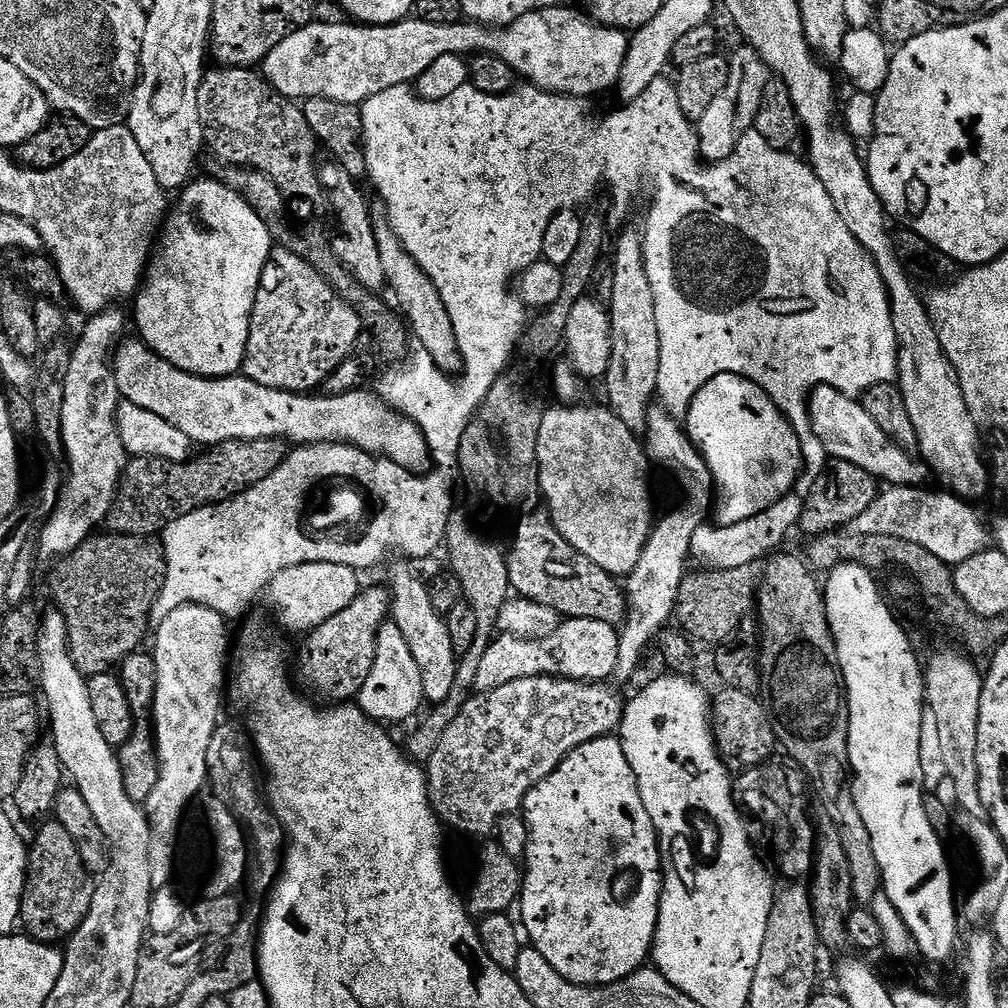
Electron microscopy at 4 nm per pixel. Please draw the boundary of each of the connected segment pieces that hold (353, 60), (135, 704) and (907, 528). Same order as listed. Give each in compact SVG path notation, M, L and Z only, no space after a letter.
M535 8L522 14L513 24L489 26L475 22L435 24L419 18L405 18L397 24L316 24L309 22L297 27L262 61L262 75L286 98L303 102L321 96L334 102L363 105L365 100L382 94L382 90L402 88L416 82L422 73L436 59L444 54L464 56L465 54L487 54L497 56L512 67L512 71L527 78L545 92L556 92L560 96L589 98L604 92L615 85L624 64L624 54L630 39L627 31L619 28L606 28L597 24L591 15L583 16L572 8Z
M137 650L118 665L118 675L130 702L133 723L130 738L118 750L120 765L124 767L124 781L128 792L137 802L147 802L160 781L160 759L156 756L156 734L152 723L152 707L156 694L156 663L147 651Z
M892 486L887 490L881 491L876 500L866 507L866 510L854 518L850 528L857 536L866 534L886 534L890 538L904 538L915 545L922 546L925 550L930 550L931 554L940 558L942 562L955 566L966 562L966 558L974 558L974 554L987 552L990 548L990 528L983 524L976 517L976 512L972 508L967 508L965 501L960 498L953 498L951 495L943 494L938 496L932 492L922 492L916 486Z

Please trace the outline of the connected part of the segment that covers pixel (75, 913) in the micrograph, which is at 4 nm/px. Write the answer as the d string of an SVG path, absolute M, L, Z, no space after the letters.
M54 818L45 819L40 826L28 849L28 874L20 903L20 924L32 939L59 945L71 938L78 926L82 926L86 914L90 914L97 881L82 862L82 854L66 826Z

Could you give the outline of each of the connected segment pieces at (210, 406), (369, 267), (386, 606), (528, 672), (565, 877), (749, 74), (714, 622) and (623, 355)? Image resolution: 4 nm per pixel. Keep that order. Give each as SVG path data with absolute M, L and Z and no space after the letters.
M127 340L115 349L111 360L121 397L142 406L142 410L150 410L150 414L158 414L158 418L166 418L170 426L178 426L197 445L258 438L283 438L292 446L353 444L409 470L423 469L420 467L430 455L423 427L386 404L375 391L357 390L337 396L301 394L267 388L243 374L223 378L193 376L163 360L143 340Z
M327 163L319 165L320 186L326 196L328 192L328 204L332 207L333 214L336 215L337 226L340 227L340 236L331 237L334 254L348 267L350 274L354 274L356 281L367 292L383 293L386 281L382 270L382 258L378 255L378 242L374 238L370 200L360 193L361 185L353 176L346 174L341 164Z
M365 587L342 610L334 614L322 626L312 629L303 637L304 645L300 648L300 676L309 688L309 693L317 692L320 696L329 696L332 702L352 702L359 697L370 670L374 667L376 643L380 628L389 619L392 598L387 587Z
M565 619L549 634L536 640L497 635L482 654L475 691L492 692L506 682L535 676L559 676L566 680L604 682L613 675L618 661L620 633L613 625L597 620Z
M615 735L603 736L575 748L545 780L538 782L538 786L534 786L530 794L526 794L522 805L522 817L528 827L526 851L528 868L526 864L518 908L520 906L519 919L522 921L523 931L527 939L528 936L532 939L529 940L531 947L536 948L538 954L542 954L542 958L546 958L546 962L550 962L550 966L554 966L554 970L562 974L562 978L575 984L584 984L587 988L597 988L599 984L613 984L645 967L656 937L660 895L664 893L664 870L660 859L660 839L656 837L656 827L650 814L646 814L646 806L642 802L642 794L634 778L634 770L630 770L630 762L626 762L626 754L622 750L619 739Z
M742 44L732 56L729 55L728 74L722 91L710 102L710 107L697 121L697 151L699 157L707 163L727 160L736 149L738 140L751 131L755 125L756 112L762 102L762 94L770 79L770 70L764 60L751 48Z
M756 564L703 571L689 571L685 575L678 590L674 620L693 641L719 646L735 634L742 621L753 615L762 572Z
M624 232L616 240L616 253L610 256L614 270L614 294L610 301L612 317L612 353L608 375L603 377L602 384L608 387L608 400L616 417L626 424L632 433L645 431L647 412L653 405L658 382L658 366L660 365L660 335L658 334L658 314L654 310L654 290L650 290L650 278L646 278L644 265L644 241L641 233Z

